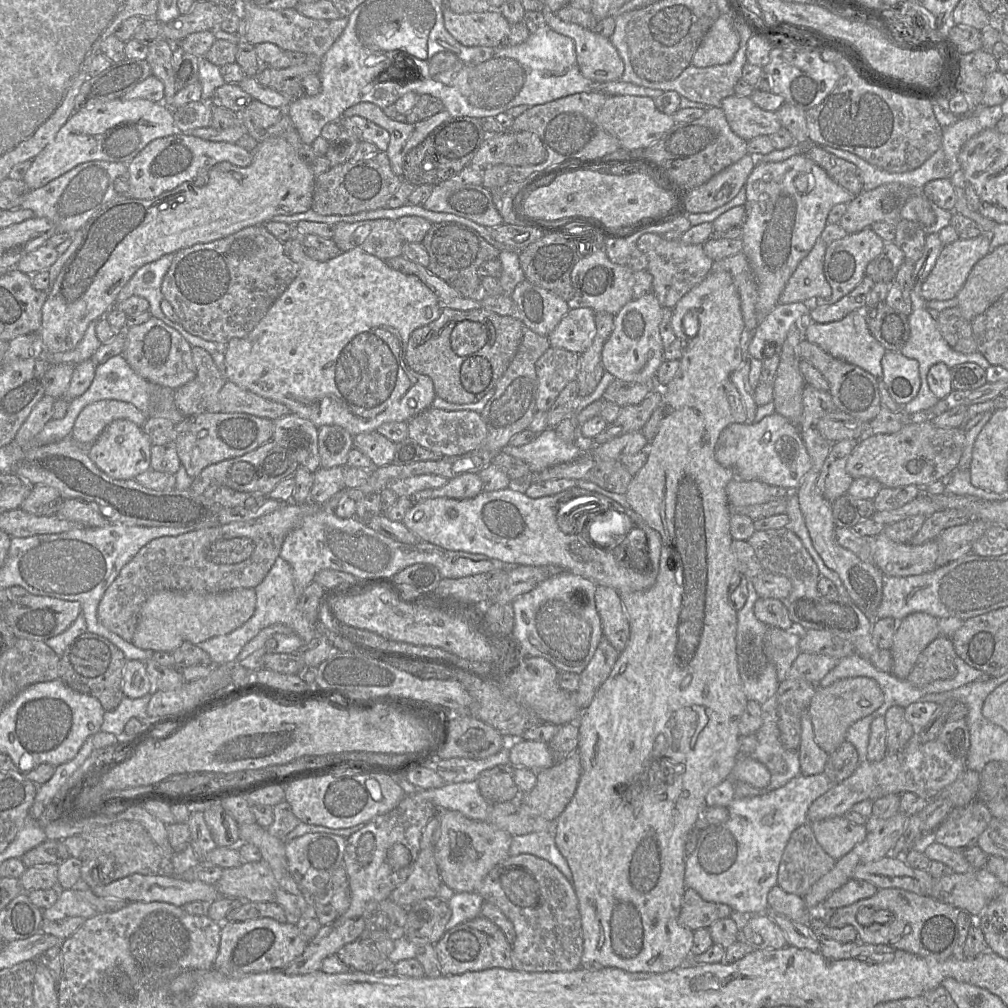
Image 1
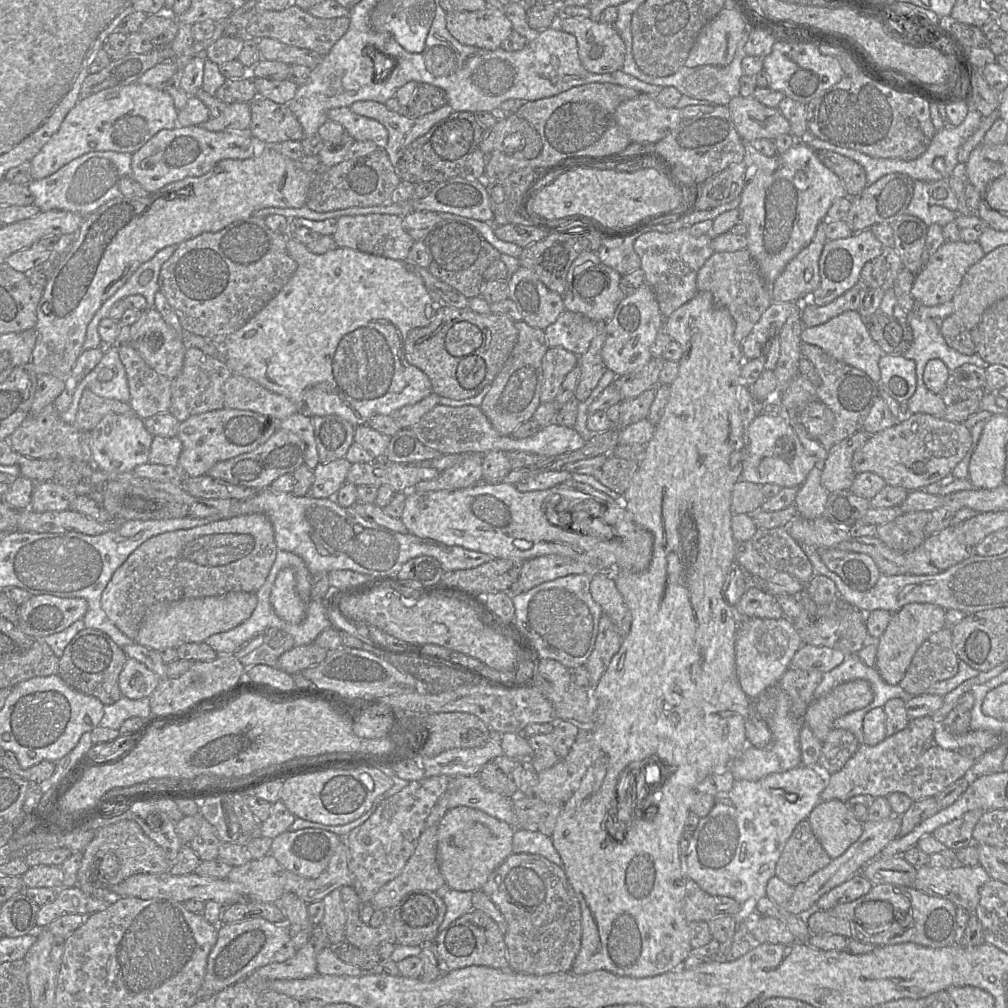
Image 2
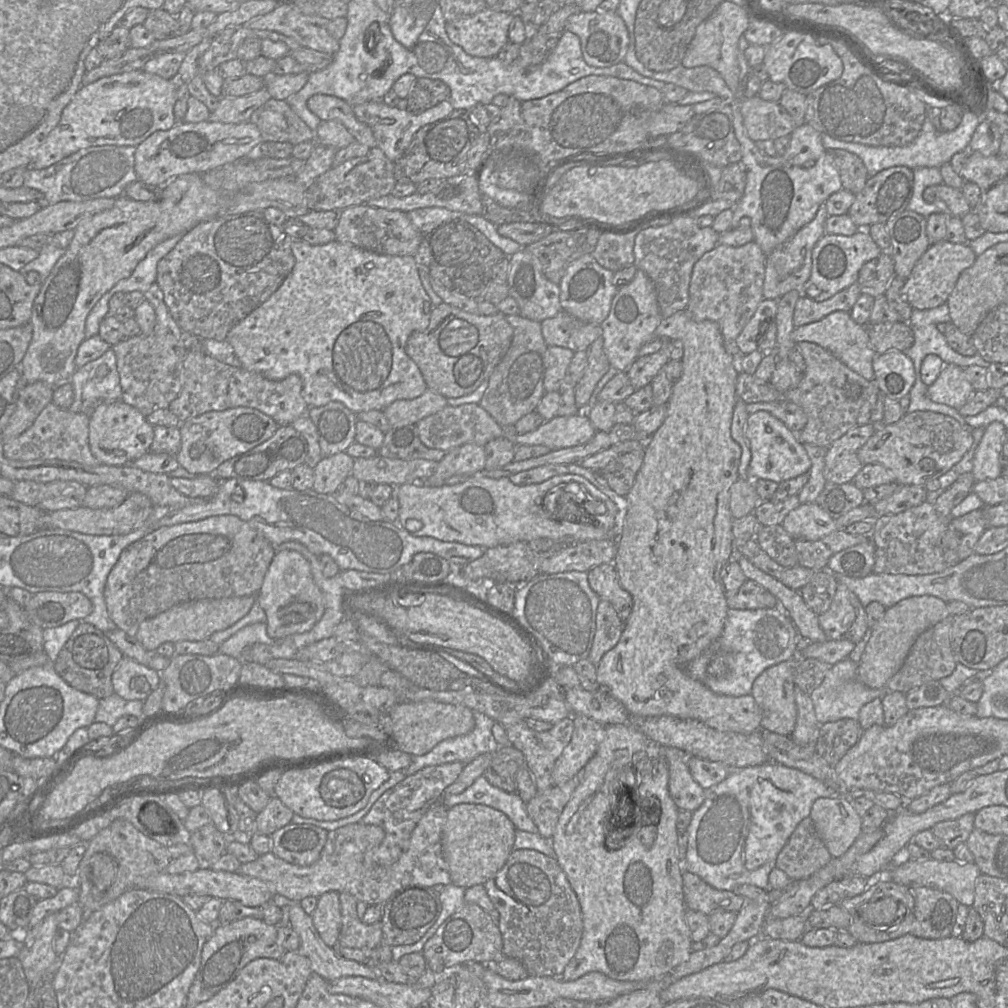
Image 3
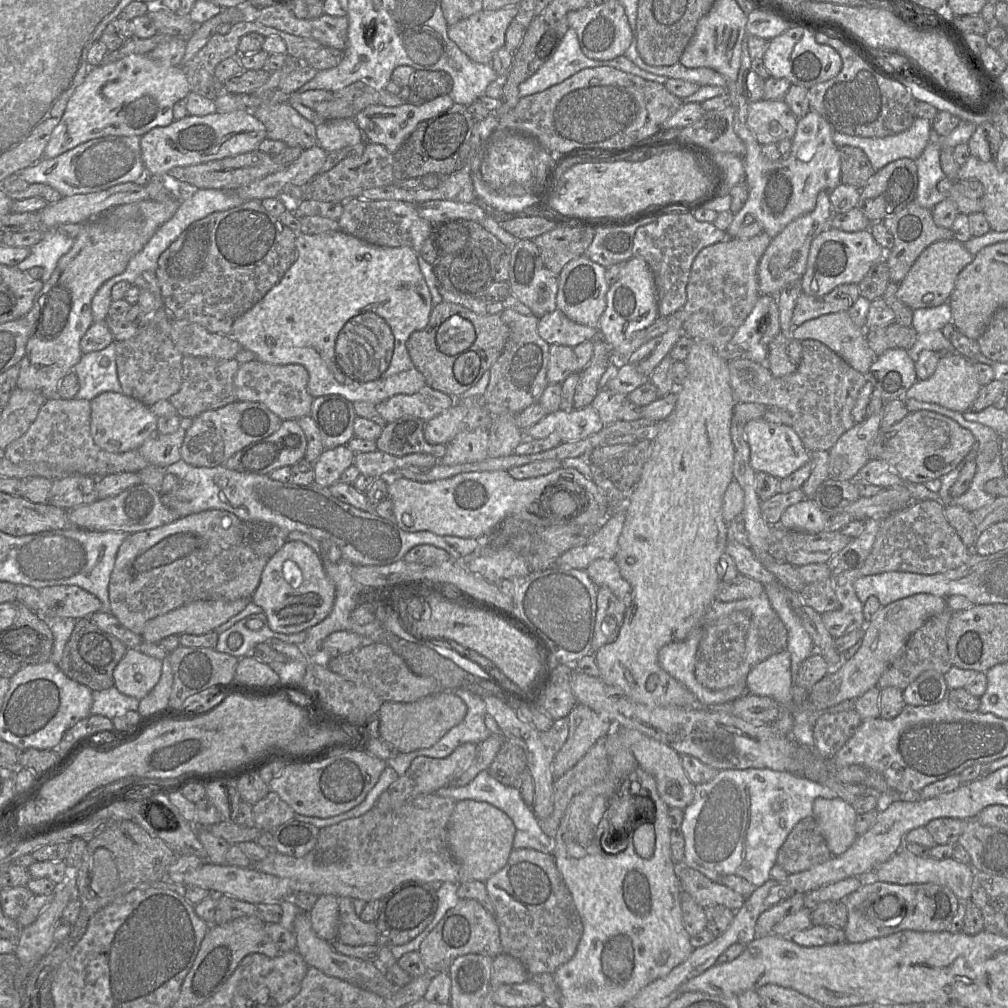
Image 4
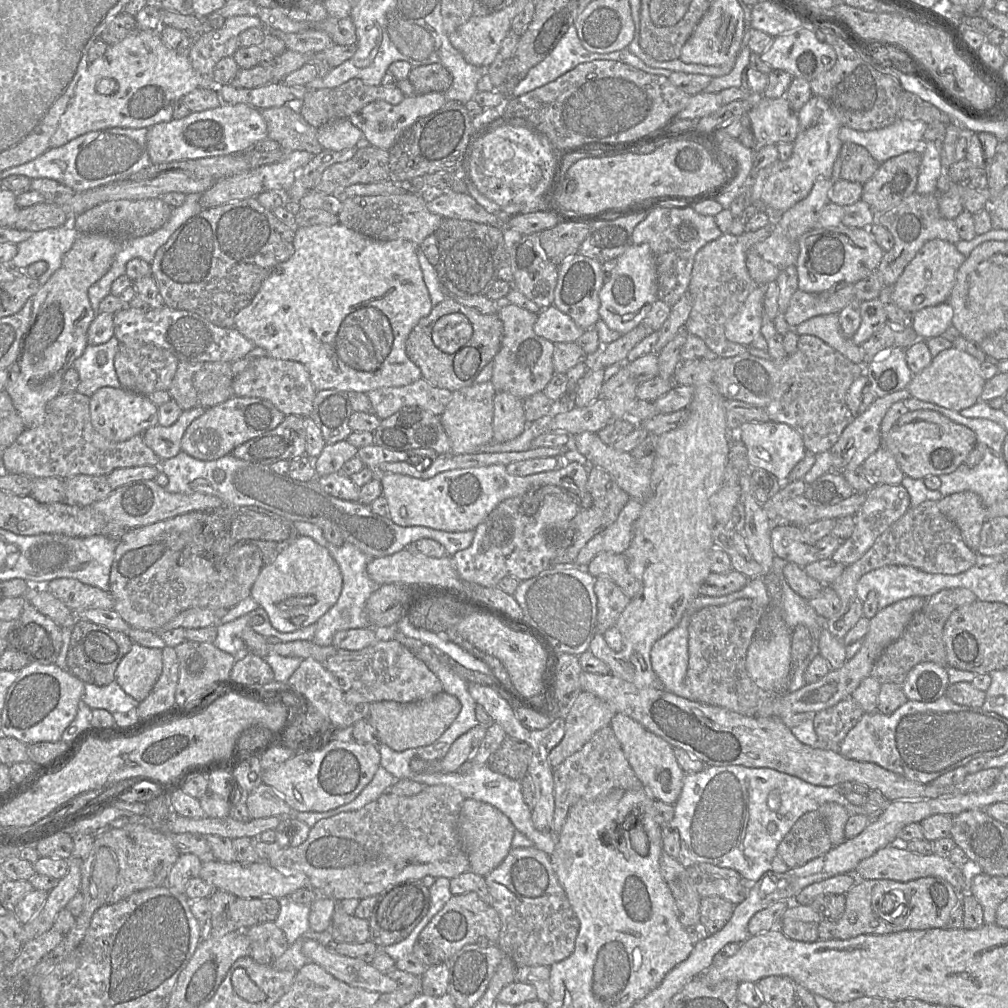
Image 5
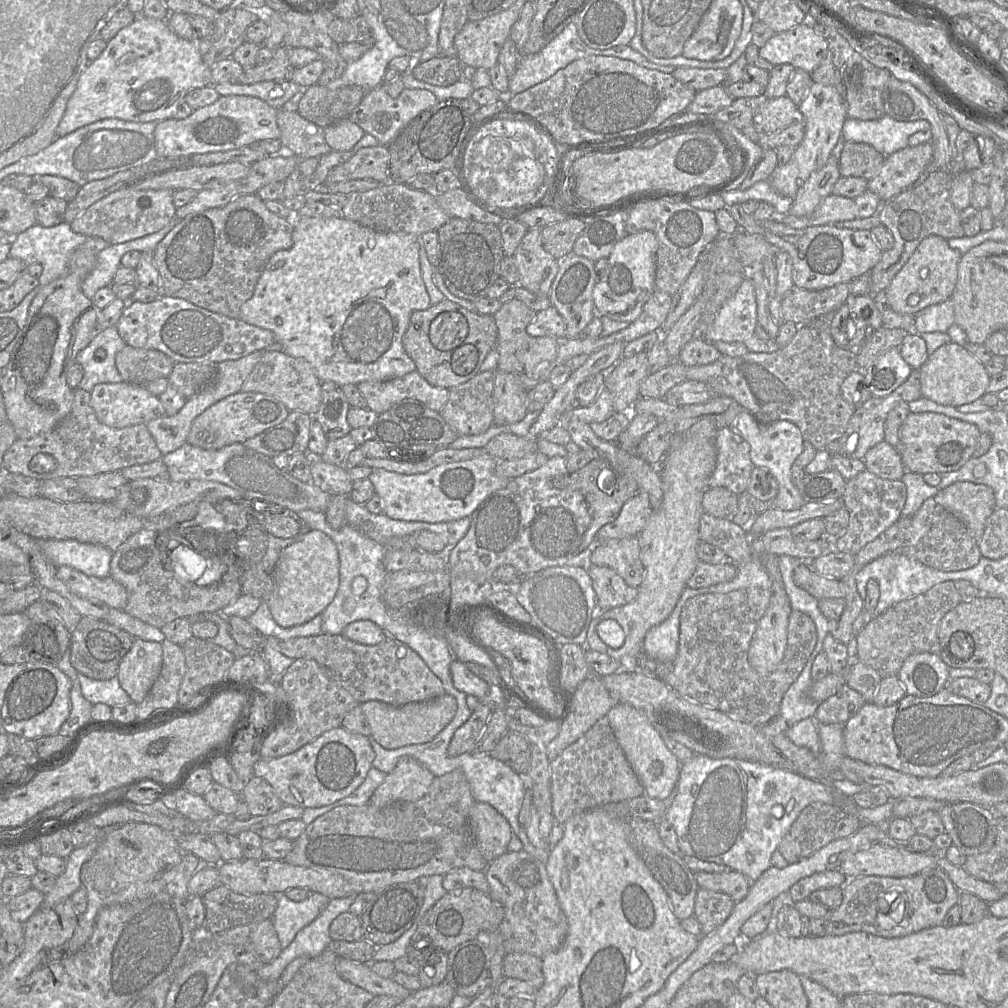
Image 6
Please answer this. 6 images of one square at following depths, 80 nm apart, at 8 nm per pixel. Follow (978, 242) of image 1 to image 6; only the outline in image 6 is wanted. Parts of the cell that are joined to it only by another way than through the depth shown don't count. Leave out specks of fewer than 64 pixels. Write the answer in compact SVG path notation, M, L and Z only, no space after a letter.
M930 235L924 238L885 289L892 310L901 314L915 315L928 306L951 299L961 256L940 236Z

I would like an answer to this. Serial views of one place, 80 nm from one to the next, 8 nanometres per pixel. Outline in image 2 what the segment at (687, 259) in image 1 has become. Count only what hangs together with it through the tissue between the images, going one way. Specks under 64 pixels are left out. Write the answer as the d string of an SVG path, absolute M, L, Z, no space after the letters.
M682 228L670 233L649 231L641 234L635 240L634 251L640 258L640 268L645 274L645 282L653 290L664 318L668 317L673 311L691 300L698 292L696 286L697 273L714 253L711 241L712 237L709 234L696 237L691 235L687 228Z

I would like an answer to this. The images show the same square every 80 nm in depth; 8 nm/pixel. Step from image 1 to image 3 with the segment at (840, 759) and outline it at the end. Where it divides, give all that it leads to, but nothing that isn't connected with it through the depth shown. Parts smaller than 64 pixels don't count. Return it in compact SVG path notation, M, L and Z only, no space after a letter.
M850 718L821 724L815 750L828 765L835 767L847 751L859 741L863 731L858 720Z

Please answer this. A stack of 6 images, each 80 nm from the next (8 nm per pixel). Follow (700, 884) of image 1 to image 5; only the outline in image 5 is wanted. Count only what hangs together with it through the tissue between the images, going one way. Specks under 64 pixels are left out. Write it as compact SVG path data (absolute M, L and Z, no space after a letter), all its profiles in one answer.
M741 765L706 766L702 771L686 773L679 798L674 804L674 816L670 825L680 834L681 858L688 865L709 863L736 870L747 882L757 882L771 870L777 848L795 822L806 812L834 802L849 813L851 803L837 787L810 784L798 777L771 768L750 768Z

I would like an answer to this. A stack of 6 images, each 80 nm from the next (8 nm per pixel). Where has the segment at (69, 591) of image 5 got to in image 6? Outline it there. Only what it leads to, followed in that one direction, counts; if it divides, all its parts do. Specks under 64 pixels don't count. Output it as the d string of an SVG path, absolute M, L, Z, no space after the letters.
M70 566L57 567L57 577L76 595L99 600L110 608L124 610L128 602L125 587L110 575L105 578L88 576Z

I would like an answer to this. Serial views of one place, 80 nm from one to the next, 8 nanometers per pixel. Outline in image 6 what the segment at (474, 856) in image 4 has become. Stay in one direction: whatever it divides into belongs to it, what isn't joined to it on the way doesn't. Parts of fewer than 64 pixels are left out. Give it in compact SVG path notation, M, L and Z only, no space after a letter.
M475 802L469 817L479 850L488 862L507 852L513 832L504 816L487 803Z

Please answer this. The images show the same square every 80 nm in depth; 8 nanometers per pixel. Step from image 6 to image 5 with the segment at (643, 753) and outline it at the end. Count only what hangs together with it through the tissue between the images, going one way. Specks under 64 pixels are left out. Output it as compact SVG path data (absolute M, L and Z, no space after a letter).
M617 712L613 716L610 726L644 790L649 792L655 800L674 805L681 793L686 773L678 764L673 747L663 738L650 732L639 722L623 713Z

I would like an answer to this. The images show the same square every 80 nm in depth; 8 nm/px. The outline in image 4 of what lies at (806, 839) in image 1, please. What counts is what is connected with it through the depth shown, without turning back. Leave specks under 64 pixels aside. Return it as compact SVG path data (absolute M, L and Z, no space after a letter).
M813 816L800 820L791 830L785 842L778 850L776 863L789 874L808 870L829 860L831 854L827 843Z

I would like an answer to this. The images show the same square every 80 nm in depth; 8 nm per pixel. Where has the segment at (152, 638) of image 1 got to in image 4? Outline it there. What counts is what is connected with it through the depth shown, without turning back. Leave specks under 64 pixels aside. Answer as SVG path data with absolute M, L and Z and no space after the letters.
M251 599L197 600L146 622L142 640L159 643L169 635L201 635L241 612Z

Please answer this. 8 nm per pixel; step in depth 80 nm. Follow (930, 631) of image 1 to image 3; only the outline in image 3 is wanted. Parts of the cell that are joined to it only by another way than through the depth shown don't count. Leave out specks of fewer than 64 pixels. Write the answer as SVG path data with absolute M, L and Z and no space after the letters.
M935 596L909 597L887 608L877 625L870 629L870 638L858 663L858 680L873 689L884 688L903 666L918 636L947 618L951 618L947 603Z

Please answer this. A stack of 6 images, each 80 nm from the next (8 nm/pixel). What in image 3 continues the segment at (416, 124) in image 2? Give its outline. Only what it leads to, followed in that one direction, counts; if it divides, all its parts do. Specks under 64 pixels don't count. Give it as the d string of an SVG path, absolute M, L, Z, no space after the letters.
M449 100L442 101L420 114L413 114L408 110L399 109L397 107L389 107L382 101L365 102L353 107L355 116L359 121L370 126L377 146L393 163L403 155L414 135L421 127L450 114L453 110L454 108Z

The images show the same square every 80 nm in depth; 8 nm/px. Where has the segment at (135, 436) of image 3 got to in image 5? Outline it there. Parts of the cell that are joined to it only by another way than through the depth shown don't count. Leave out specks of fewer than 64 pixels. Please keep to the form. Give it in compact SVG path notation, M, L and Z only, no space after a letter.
M101 387L90 398L90 417L94 429L104 438L114 442L126 441L135 435L143 435L150 427L158 424L159 407L148 396L137 394L124 388Z

